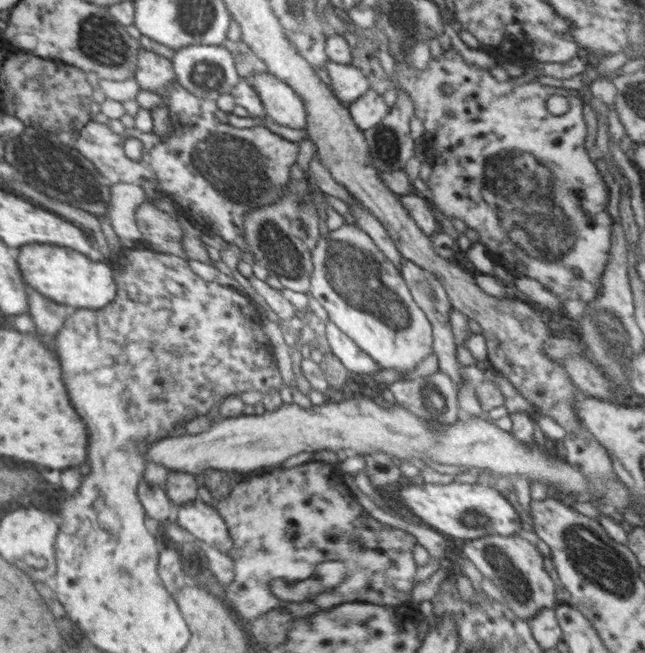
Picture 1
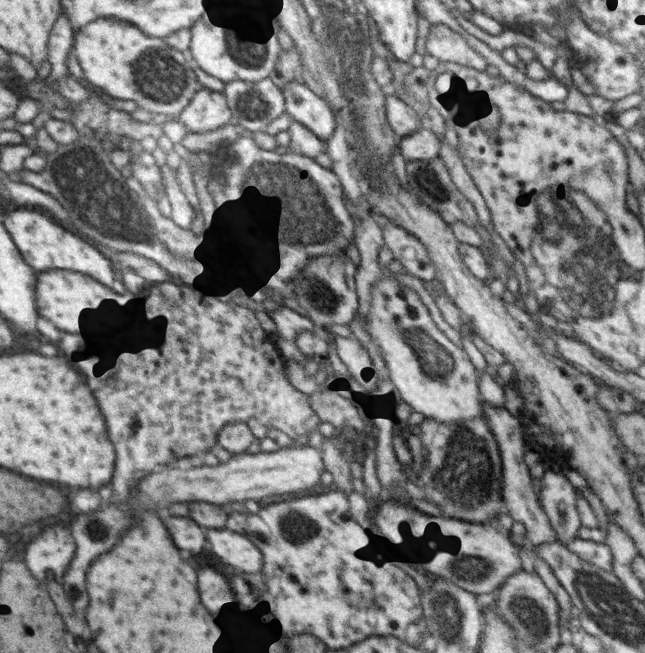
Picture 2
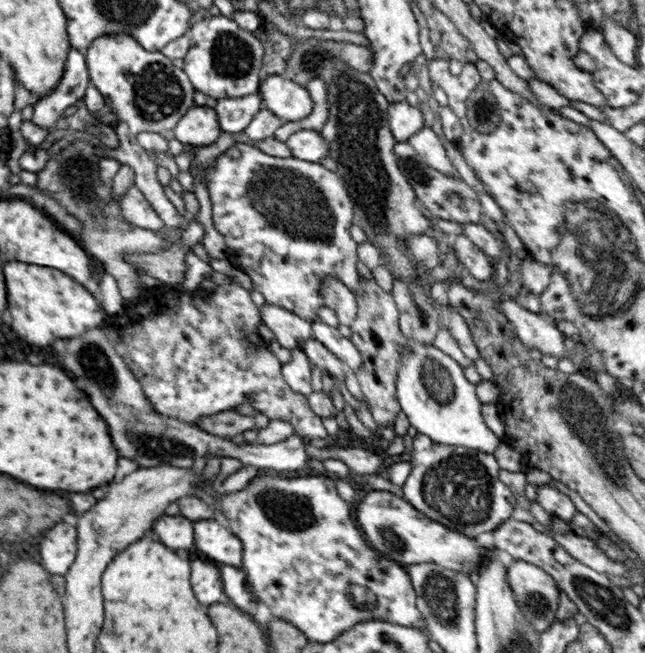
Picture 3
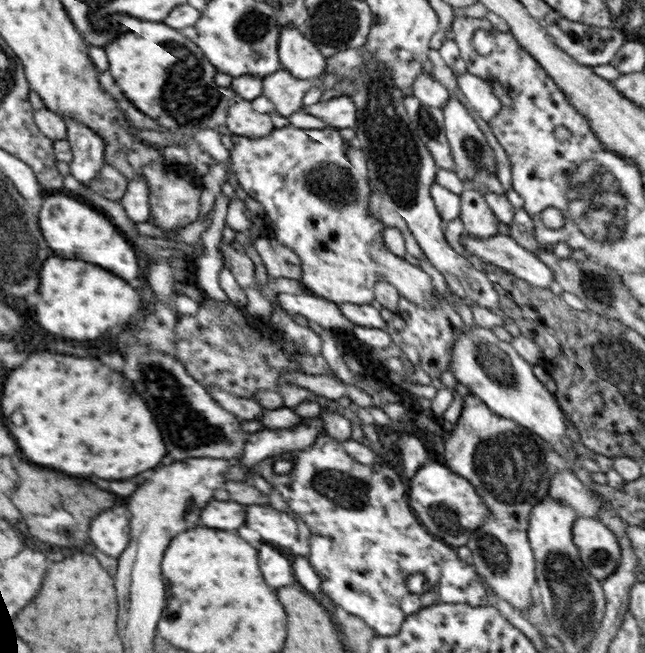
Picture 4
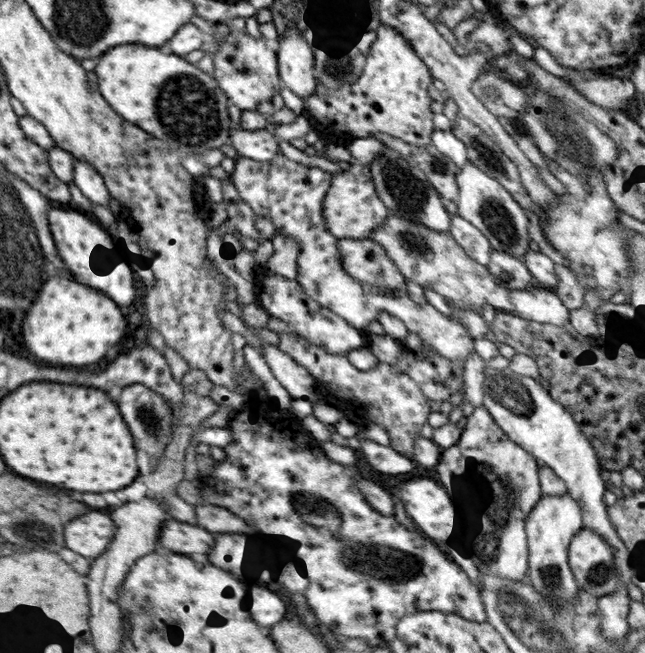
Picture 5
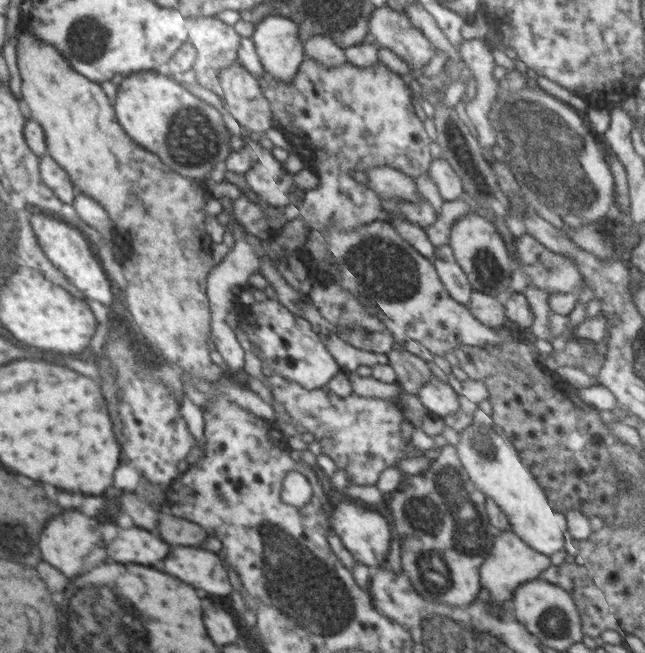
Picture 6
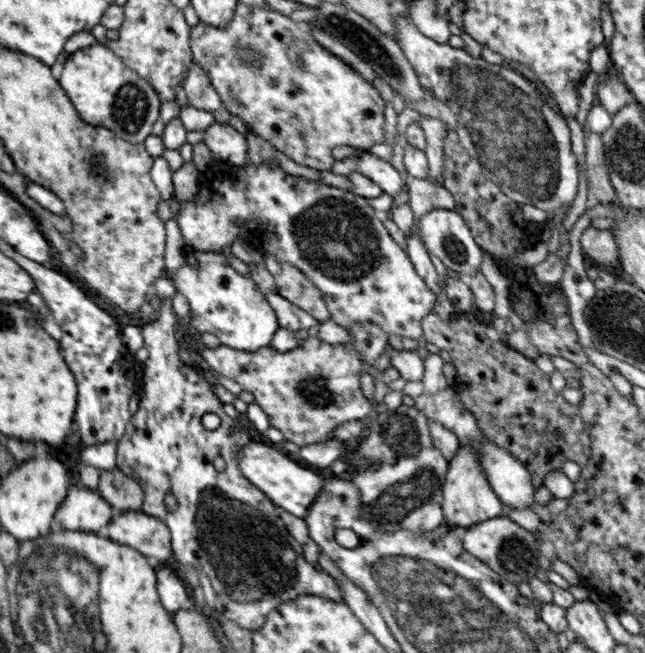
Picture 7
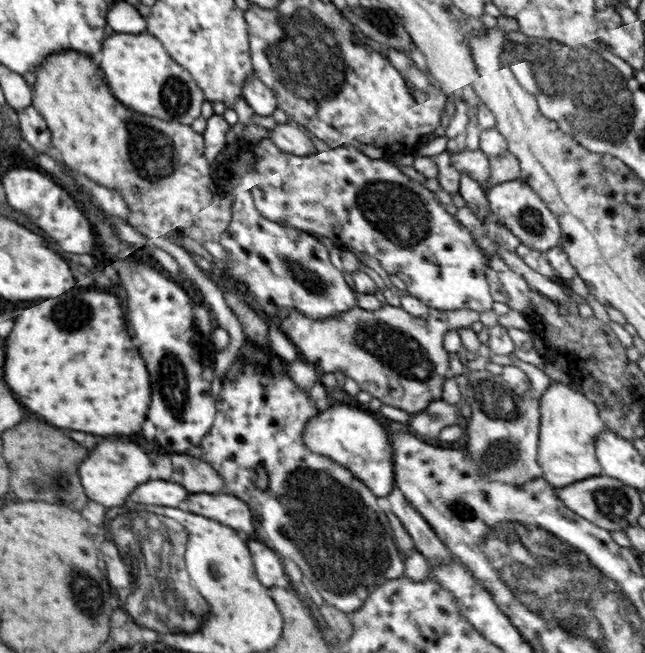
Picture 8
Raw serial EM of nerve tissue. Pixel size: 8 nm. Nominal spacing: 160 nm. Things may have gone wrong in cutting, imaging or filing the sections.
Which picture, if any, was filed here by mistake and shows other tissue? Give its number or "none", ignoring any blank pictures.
none

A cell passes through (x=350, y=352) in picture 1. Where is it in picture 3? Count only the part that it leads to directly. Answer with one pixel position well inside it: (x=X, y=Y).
(x=330, y=337)

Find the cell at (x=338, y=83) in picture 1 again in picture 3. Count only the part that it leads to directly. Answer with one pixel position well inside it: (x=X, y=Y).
(x=404, y=121)

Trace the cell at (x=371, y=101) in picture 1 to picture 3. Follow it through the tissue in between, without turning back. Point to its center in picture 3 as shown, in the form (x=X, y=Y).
(x=426, y=142)

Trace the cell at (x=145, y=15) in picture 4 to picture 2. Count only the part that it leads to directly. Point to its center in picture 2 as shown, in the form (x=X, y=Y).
(x=160, y=1)

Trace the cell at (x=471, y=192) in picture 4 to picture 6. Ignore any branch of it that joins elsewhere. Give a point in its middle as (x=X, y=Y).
(x=489, y=311)

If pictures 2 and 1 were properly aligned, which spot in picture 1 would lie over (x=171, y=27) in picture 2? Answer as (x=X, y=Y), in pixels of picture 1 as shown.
(x=112, y=2)

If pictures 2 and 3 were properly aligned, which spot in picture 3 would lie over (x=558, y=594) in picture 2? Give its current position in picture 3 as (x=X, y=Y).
(x=560, y=595)

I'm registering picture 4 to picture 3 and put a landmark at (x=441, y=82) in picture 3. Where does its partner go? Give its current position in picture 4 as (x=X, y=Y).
(x=456, y=40)

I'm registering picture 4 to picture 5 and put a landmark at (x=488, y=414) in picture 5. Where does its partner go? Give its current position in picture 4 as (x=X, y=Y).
(x=486, y=394)

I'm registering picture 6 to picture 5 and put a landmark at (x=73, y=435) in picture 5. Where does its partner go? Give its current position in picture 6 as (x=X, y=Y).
(x=59, y=425)

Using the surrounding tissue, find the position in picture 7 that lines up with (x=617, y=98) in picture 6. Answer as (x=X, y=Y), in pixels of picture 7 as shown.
(x=572, y=74)

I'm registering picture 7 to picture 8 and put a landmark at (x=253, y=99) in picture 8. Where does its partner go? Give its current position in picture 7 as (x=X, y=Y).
(x=199, y=109)

